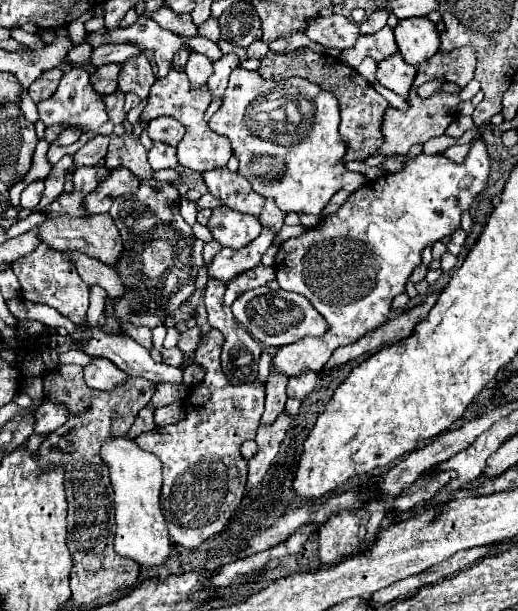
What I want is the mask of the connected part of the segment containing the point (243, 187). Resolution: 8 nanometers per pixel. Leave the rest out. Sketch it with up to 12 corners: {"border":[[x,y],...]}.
{"border":[[203,172],[209,192],[225,206],[259,216],[261,198],[239,172]]}

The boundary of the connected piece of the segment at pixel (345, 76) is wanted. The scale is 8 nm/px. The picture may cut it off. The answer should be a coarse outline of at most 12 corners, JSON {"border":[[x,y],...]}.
{"border":[[269,50],[265,80],[299,76],[333,90],[347,162],[381,142],[389,104],[339,58]]}

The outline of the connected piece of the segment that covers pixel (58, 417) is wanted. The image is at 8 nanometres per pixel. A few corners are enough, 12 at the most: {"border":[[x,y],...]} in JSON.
{"border":[[45,400],[35,434],[57,430],[69,420],[61,402]]}

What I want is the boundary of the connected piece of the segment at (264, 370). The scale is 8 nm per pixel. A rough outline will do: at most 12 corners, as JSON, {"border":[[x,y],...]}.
{"border":[[262,352],[257,379],[266,383],[272,355]]}

